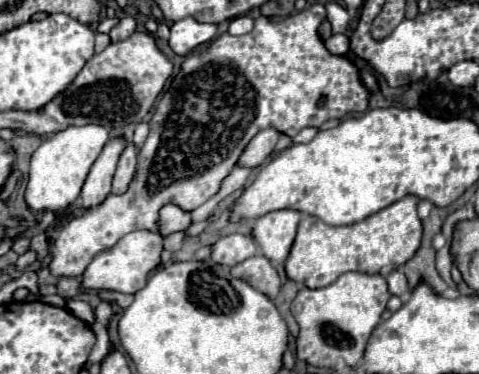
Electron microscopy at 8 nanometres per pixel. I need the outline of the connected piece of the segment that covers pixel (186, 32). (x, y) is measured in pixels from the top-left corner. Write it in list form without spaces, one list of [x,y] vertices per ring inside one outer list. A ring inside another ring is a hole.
[[[183,18],[171,26],[169,46],[175,54],[187,56],[195,46],[209,42],[217,32],[215,24],[201,24],[193,18]]]

